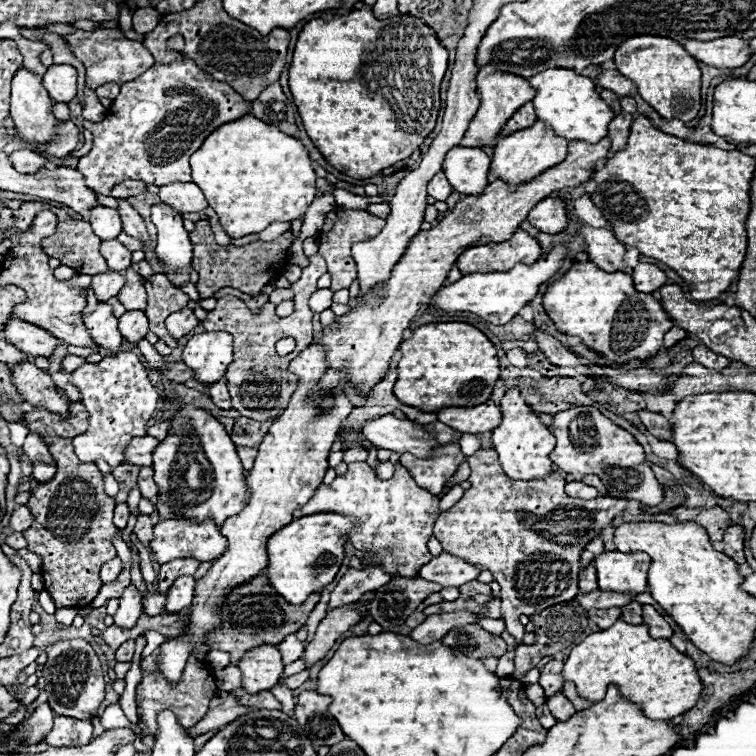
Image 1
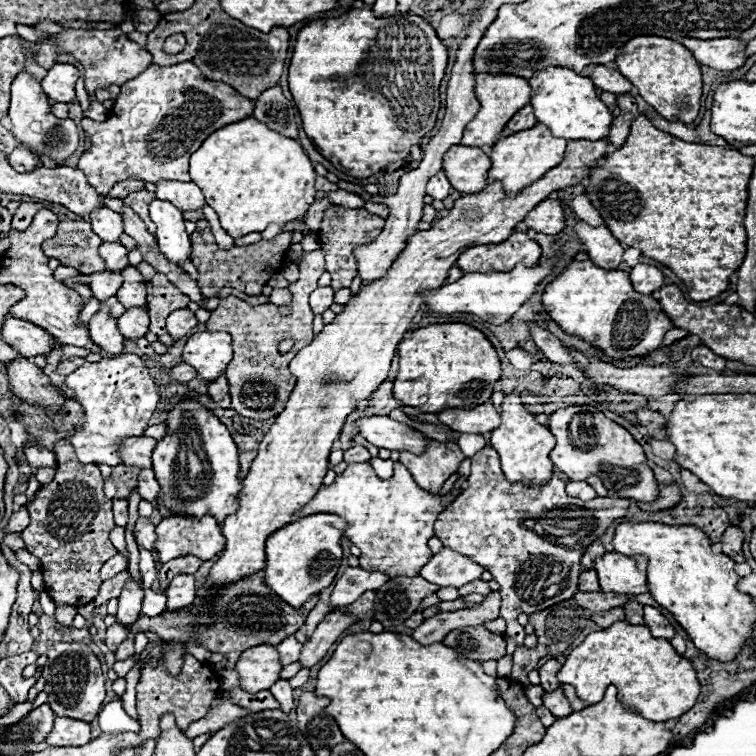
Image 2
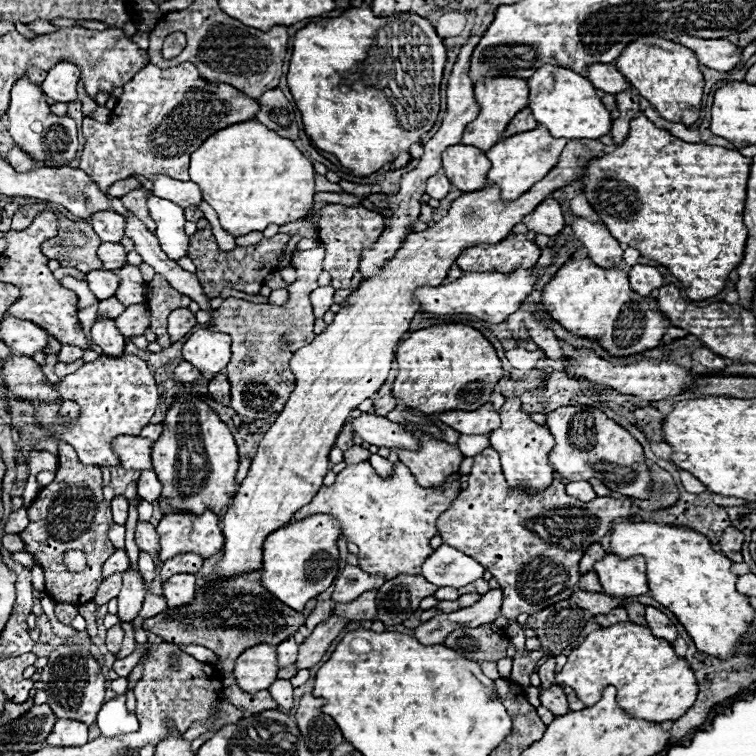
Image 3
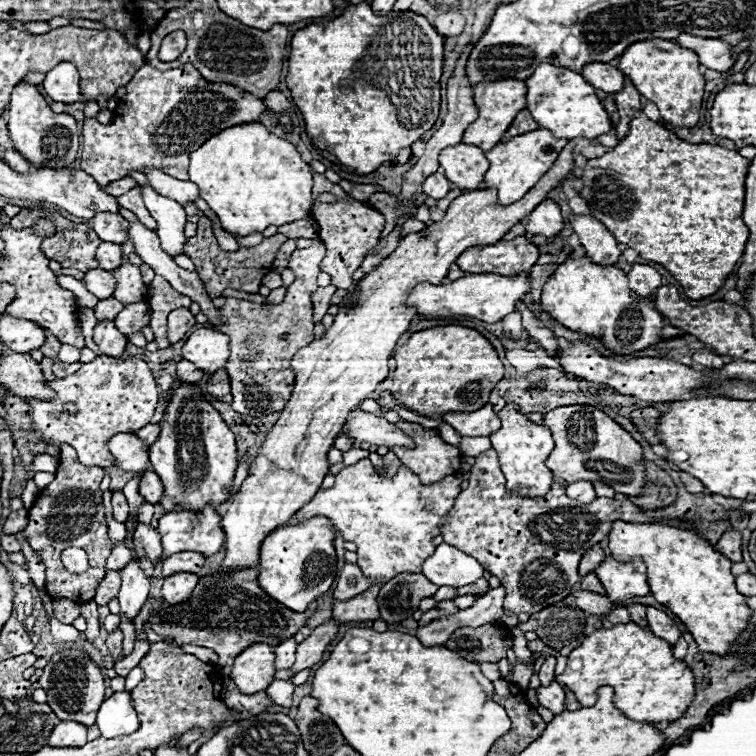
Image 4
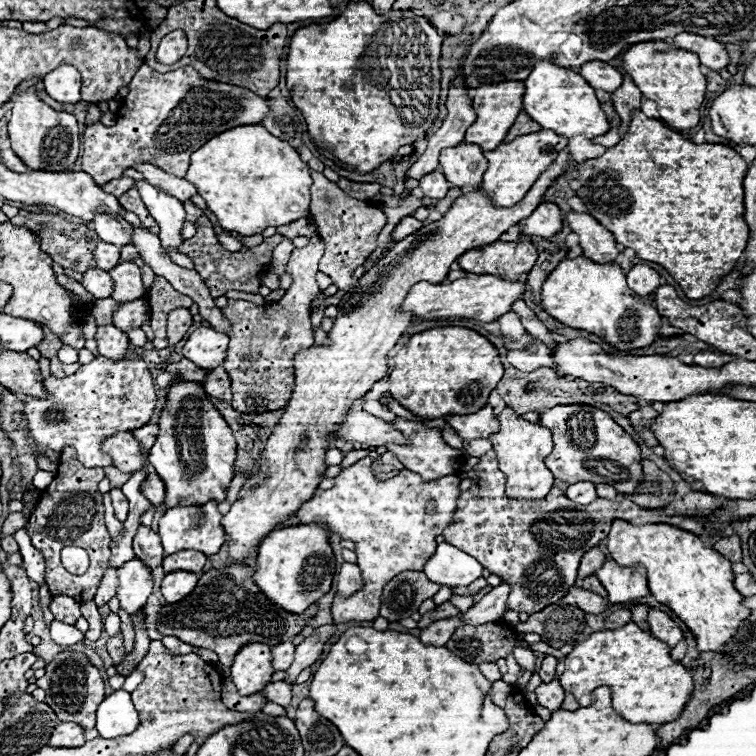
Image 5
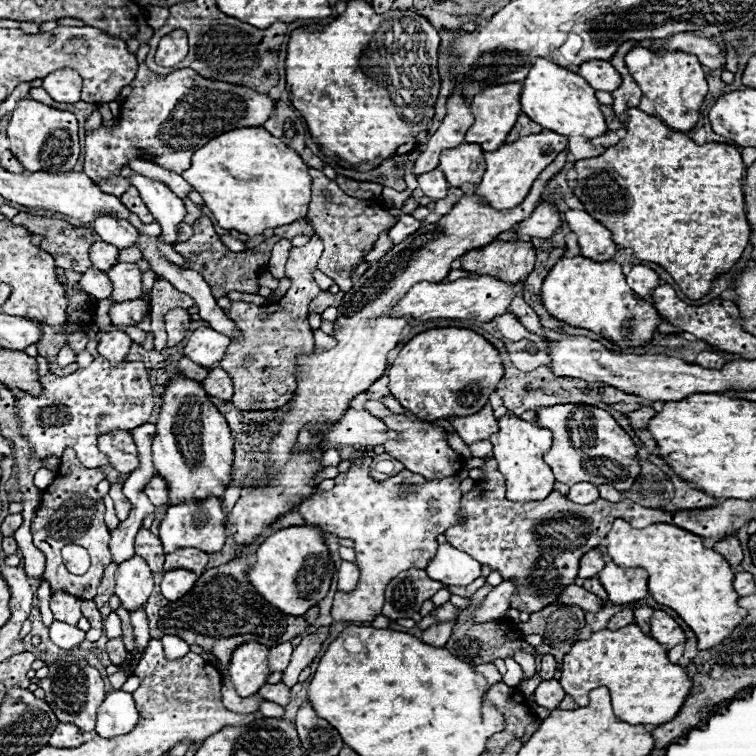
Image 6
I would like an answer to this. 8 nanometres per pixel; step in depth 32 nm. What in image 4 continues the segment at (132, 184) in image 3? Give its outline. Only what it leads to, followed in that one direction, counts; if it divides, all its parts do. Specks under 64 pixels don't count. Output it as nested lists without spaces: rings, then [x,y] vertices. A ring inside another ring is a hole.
[[[126,176],[126,178],[120,178],[120,180],[114,180],[114,182],[110,182],[106,188],[104,188],[104,192],[108,192],[108,194],[112,194],[112,196],[122,196],[122,194],[126,194],[128,190],[132,190],[132,188],[136,188],[138,184],[136,184],[136,180],[134,178],[130,178],[130,176]]]

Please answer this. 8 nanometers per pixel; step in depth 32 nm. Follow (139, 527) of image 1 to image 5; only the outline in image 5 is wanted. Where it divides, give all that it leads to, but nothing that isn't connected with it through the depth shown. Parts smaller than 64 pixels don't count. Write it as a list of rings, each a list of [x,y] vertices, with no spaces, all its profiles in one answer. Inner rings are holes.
[[[140,526],[134,536],[134,552],[138,558],[142,558],[152,570],[162,566],[164,552],[160,544],[160,536],[152,532],[148,526]]]

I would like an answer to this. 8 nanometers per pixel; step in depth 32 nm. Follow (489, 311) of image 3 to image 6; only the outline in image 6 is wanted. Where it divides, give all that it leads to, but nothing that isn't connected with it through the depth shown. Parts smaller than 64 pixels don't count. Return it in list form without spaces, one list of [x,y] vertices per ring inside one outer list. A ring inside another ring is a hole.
[[[476,276],[476,278],[460,278],[456,282],[420,282],[412,286],[406,296],[392,308],[392,316],[410,316],[418,322],[434,320],[434,318],[470,318],[478,322],[490,322],[492,318],[506,314],[510,300],[518,294],[520,284],[506,284],[494,276]]]

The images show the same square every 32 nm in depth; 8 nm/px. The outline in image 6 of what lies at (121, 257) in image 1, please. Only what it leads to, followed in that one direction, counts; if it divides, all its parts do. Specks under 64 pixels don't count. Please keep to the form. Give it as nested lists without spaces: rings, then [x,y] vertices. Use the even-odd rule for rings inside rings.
[[[94,242],[90,246],[90,260],[92,260],[92,266],[96,270],[110,270],[116,260],[118,260],[118,248],[116,246],[106,246],[106,242]]]

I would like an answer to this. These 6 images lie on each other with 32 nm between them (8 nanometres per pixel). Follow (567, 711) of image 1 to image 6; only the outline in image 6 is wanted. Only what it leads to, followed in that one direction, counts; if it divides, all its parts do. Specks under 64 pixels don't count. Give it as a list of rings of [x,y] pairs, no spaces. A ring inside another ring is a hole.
[[[542,680],[540,686],[534,692],[534,700],[538,706],[544,706],[548,710],[558,708],[560,700],[564,698],[564,690],[558,680]]]

